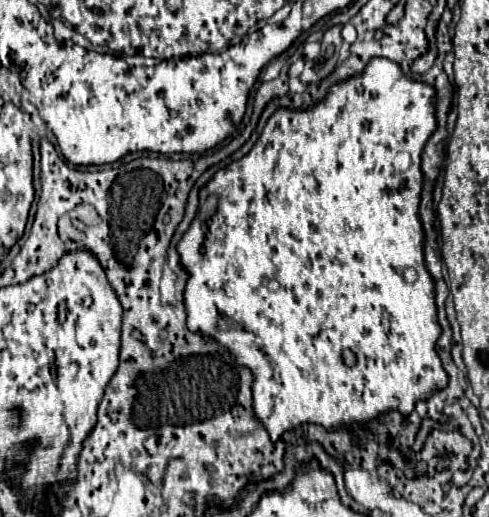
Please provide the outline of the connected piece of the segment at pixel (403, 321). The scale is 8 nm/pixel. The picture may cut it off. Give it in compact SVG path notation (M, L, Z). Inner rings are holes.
M374 57L364 71L358 77L348 77L346 81L338 81L330 85L326 99L314 103L310 109L298 111L280 107L274 111L274 115L268 119L260 139L250 149L248 155L244 155L240 161L236 161L230 167L218 169L218 173L200 189L200 203L204 203L212 193L218 195L218 207L212 213L212 217L206 219L206 223L196 219L192 221L190 229L184 233L180 243L176 245L176 251L180 255L182 269L188 273L188 281L184 287L184 305L188 315L188 329L192 333L200 333L202 337L214 337L214 341L228 347L236 359L238 365L250 367L254 373L252 383L252 413L258 421L262 421L264 429L268 431L272 443L276 443L284 431L298 429L306 423L322 425L328 431L336 431L340 427L352 427L352 425L368 425L376 417L400 411L404 419L414 411L416 403L420 399L428 399L436 389L444 389L448 385L448 373L442 367L440 355L436 353L436 341L440 339L440 325L436 317L436 303L434 303L434 281L432 275L426 269L424 261L424 229L418 217L420 207L420 193L424 175L420 169L420 159L424 145L428 137L436 131L436 89L426 83L418 83L404 75L400 65L396 61ZM374 159L380 163L384 159L382 175L368 175L376 173L372 171ZM406 267L414 267L418 271L418 279L414 283L406 283L402 273ZM234 309L230 317L240 317L238 325L234 319L226 317L226 311ZM344 351L352 351L356 355L354 365L344 363Z

